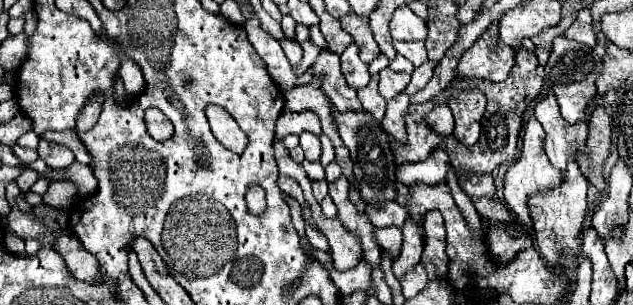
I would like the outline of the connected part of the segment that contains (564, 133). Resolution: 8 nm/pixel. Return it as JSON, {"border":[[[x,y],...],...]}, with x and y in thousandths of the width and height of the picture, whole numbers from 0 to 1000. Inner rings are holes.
{"border":[[[863,305],[844,357],[844,384],[853,397],[853,410],[863,430],[863,508],[869,534],[888,567],[894,561],[894,528],[907,521],[910,495],[926,482],[926,443],[929,443],[929,403],[894,403],[882,364],[882,338],[875,325],[875,305]]]}

